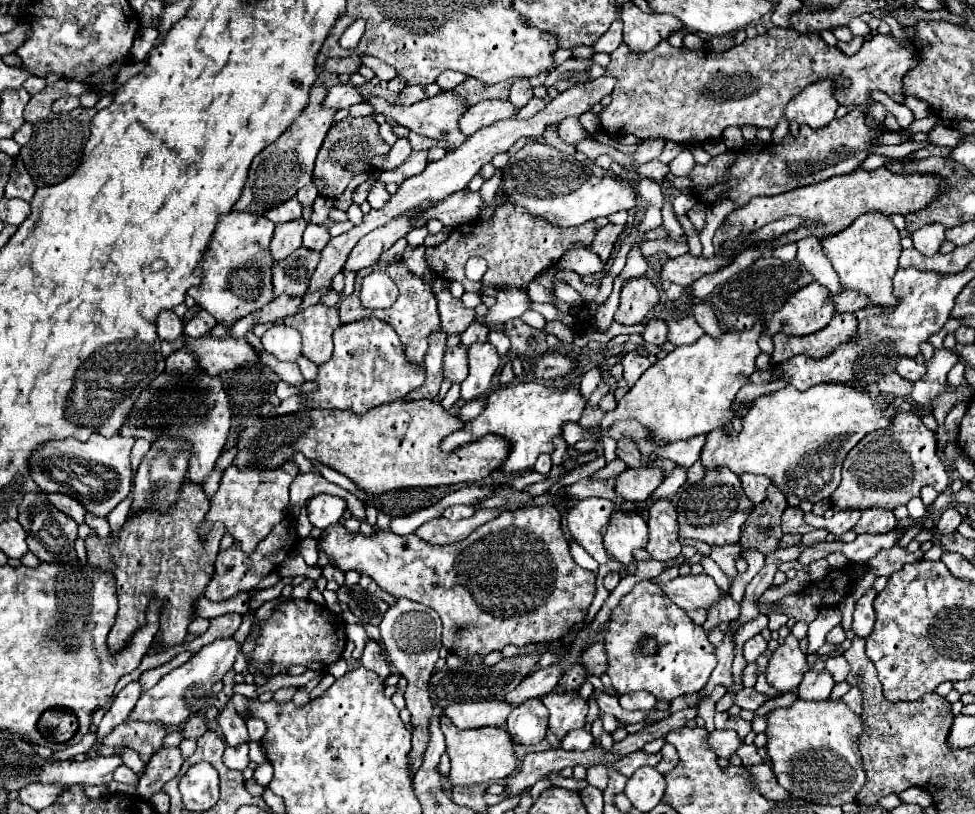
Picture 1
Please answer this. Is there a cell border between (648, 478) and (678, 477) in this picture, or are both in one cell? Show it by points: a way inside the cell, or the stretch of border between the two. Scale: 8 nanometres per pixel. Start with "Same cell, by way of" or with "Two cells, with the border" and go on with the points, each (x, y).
Two cells, with the border (644, 504), (644, 502), (650, 497), (650, 494), (664, 481), (665, 477)

